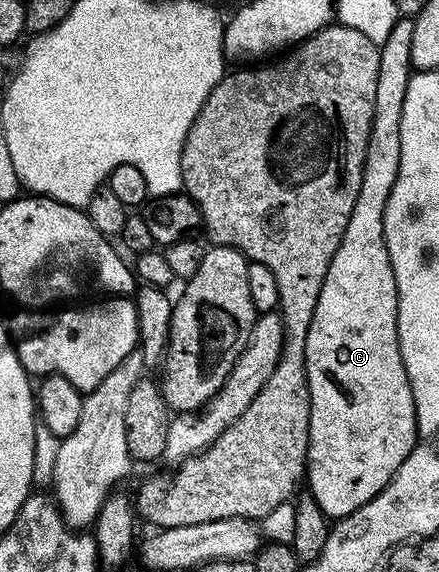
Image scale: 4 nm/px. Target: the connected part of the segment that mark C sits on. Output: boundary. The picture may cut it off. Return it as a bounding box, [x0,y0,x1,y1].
[305,17,420,521]

